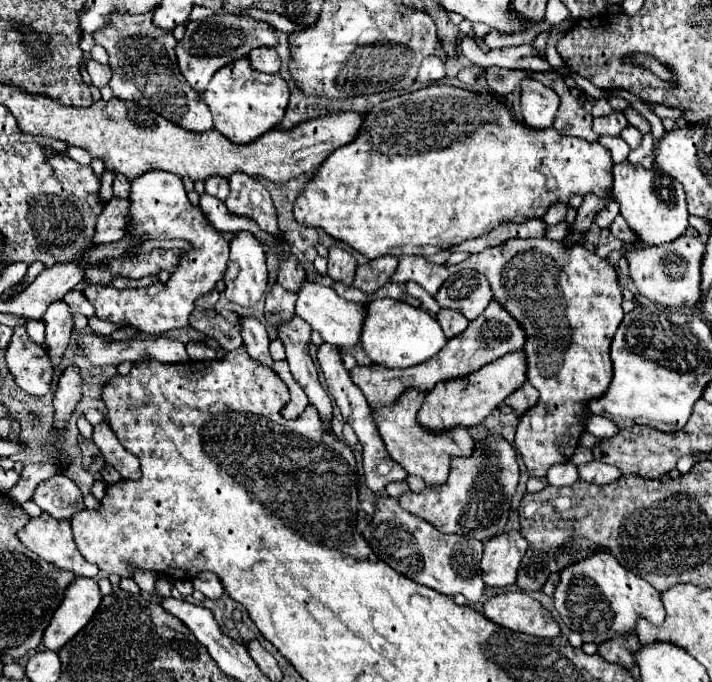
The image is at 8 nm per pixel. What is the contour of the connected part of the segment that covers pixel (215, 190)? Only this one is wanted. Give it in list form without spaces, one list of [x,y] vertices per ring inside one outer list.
[[[214,175],[214,177],[208,177],[204,183],[206,183],[206,193],[208,195],[212,195],[220,201],[226,201],[226,197],[228,197],[228,179],[226,177]]]

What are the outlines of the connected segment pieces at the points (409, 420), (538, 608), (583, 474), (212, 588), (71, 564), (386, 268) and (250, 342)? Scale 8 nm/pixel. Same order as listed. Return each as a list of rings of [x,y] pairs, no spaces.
[[[410,391],[408,395],[400,397],[400,403],[396,403],[396,407],[384,407],[384,411],[374,411],[374,419],[390,457],[398,465],[402,465],[408,475],[424,479],[428,489],[438,489],[446,483],[450,475],[450,461],[454,457],[472,457],[474,439],[468,429],[448,431],[448,435],[436,435],[436,439],[432,439],[432,435],[424,435],[424,431],[416,427],[416,411],[420,409],[422,401],[424,395],[416,395],[416,391]]]
[[[524,591],[502,593],[488,599],[484,603],[484,615],[502,627],[534,637],[554,639],[562,633],[550,611]]]
[[[590,461],[586,465],[578,465],[578,477],[588,481],[588,483],[596,483],[596,485],[604,485],[604,483],[612,483],[620,477],[622,473],[606,463],[600,461]]]
[[[200,573],[192,583],[194,583],[194,589],[202,591],[208,599],[220,599],[224,595],[222,583],[212,573]]]
[[[40,515],[36,519],[30,519],[26,523],[24,529],[18,531],[18,539],[30,549],[34,551],[36,555],[40,555],[42,559],[46,559],[48,563],[60,567],[60,569],[66,569],[66,571],[72,571],[74,575],[78,577],[96,577],[98,575],[98,567],[88,563],[80,551],[76,549],[76,543],[74,543],[74,537],[72,537],[72,529],[70,529],[70,521],[56,521],[48,515]]]
[[[386,255],[386,257],[378,257],[374,261],[368,261],[366,265],[360,265],[356,269],[352,287],[360,289],[364,293],[374,293],[384,283],[390,281],[390,277],[394,275],[396,267],[398,267],[398,257],[392,257],[392,255]]]
[[[244,317],[244,321],[242,321],[242,339],[244,339],[244,345],[248,349],[248,355],[254,361],[264,363],[266,367],[272,367],[274,361],[272,361],[270,351],[268,351],[270,337],[268,337],[266,327],[260,321]]]

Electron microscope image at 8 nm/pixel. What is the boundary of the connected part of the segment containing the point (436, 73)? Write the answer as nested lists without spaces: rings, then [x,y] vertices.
[[[430,55],[428,59],[424,59],[424,63],[422,63],[420,71],[418,71],[416,81],[424,81],[424,83],[428,83],[428,81],[436,81],[436,79],[442,79],[442,77],[446,77],[444,61],[440,61],[438,57]]]

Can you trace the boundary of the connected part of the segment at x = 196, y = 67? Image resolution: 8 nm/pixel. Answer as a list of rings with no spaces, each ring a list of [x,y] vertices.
[[[210,15],[202,21],[190,21],[186,25],[186,33],[184,37],[178,41],[176,45],[176,57],[178,57],[178,67],[182,77],[186,79],[186,83],[198,91],[204,93],[208,81],[212,79],[212,75],[228,65],[230,61],[248,55],[254,47],[274,47],[278,43],[276,31],[258,19],[246,17],[246,15]]]

